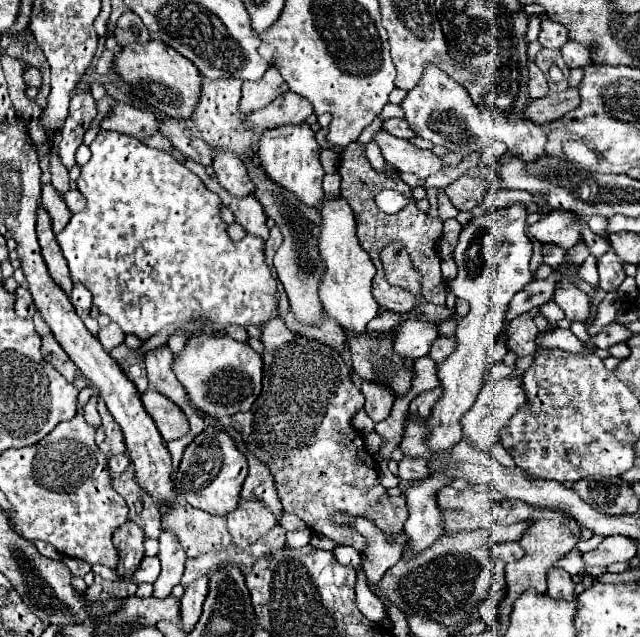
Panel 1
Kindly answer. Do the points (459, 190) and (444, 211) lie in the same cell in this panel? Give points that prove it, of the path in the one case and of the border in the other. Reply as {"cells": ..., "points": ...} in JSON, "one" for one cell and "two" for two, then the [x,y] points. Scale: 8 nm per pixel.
{"cells":"two","points":[[444,189],[446,195],[449,196],[451,202],[454,204],[454,207],[456,207],[456,209],[459,209],[460,211]]}

